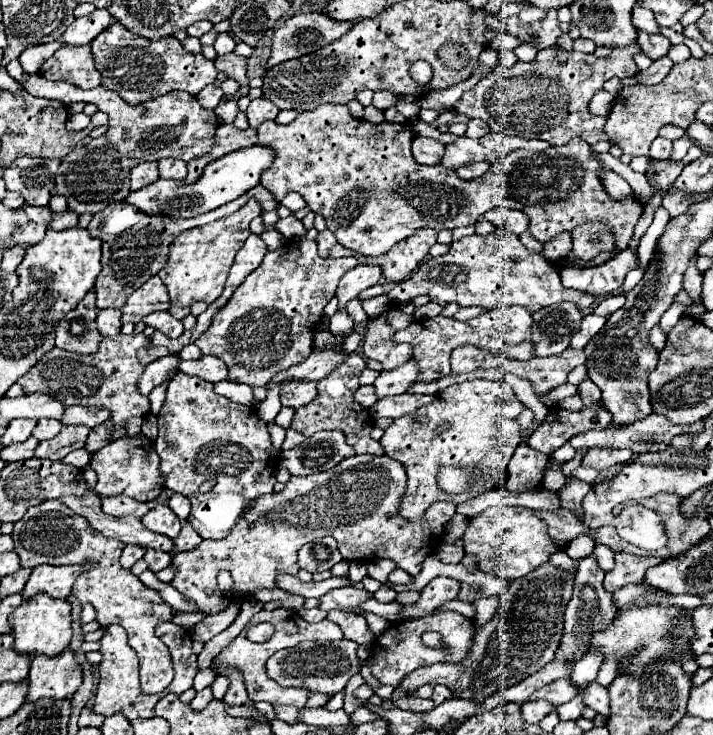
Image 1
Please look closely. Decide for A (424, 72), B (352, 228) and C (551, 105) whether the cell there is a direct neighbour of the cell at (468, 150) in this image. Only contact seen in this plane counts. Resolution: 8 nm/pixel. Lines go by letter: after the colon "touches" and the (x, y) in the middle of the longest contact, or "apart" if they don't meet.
A: apart
B: touches (520, 148)
C: touches (520, 136)

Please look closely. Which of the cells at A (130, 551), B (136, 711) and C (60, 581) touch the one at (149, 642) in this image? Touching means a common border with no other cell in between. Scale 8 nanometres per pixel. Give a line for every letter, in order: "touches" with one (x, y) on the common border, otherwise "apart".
A: touches (120, 562)
B: touches (137, 659)
C: touches (66, 564)

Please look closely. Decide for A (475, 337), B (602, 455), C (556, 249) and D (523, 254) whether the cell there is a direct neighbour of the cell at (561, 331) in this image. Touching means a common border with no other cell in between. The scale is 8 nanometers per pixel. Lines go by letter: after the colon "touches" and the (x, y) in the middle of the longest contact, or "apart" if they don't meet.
A: touches (531, 335)
B: apart
C: apart
D: touches (561, 301)

